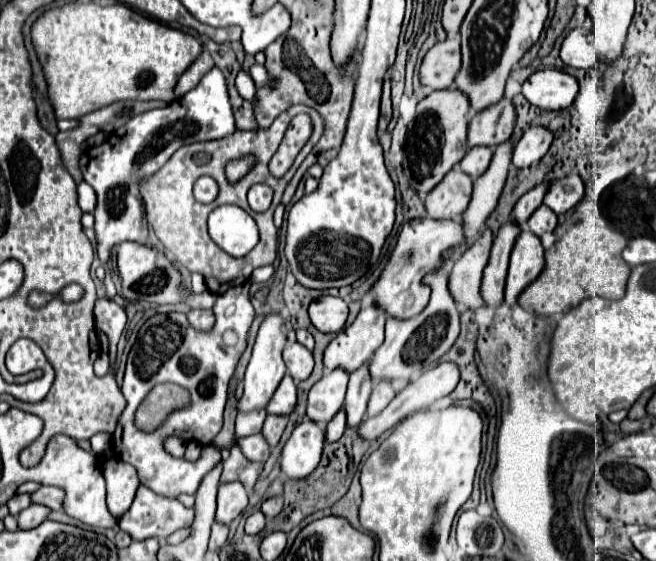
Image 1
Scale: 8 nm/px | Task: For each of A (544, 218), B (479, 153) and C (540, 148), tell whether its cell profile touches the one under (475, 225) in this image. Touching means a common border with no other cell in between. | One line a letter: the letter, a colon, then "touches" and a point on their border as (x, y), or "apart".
A: apart
B: touches (487, 167)
C: touches (511, 153)

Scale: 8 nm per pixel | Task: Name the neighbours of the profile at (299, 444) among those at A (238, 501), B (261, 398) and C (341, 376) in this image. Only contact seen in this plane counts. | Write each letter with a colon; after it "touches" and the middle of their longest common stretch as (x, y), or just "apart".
A: apart
B: apart
C: touches (314, 422)

